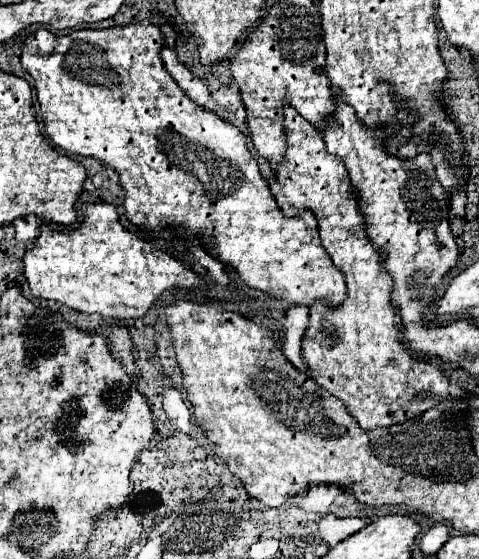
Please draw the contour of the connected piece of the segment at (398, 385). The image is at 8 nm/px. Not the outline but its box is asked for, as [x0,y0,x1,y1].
[276,104,450,430]

